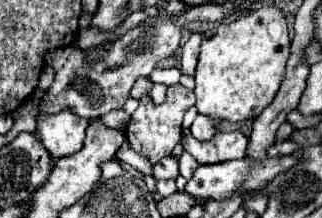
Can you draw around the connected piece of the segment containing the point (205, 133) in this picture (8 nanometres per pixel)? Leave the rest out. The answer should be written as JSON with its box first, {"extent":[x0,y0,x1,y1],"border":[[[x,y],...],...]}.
{"extent":[191,114,217,140],"border":[[[199,114],[199,116],[195,118],[195,122],[191,124],[191,134],[193,134],[197,140],[209,140],[209,138],[213,138],[215,132],[217,132],[217,130],[215,130],[215,124],[209,122],[209,118],[205,118],[203,114]]]}

